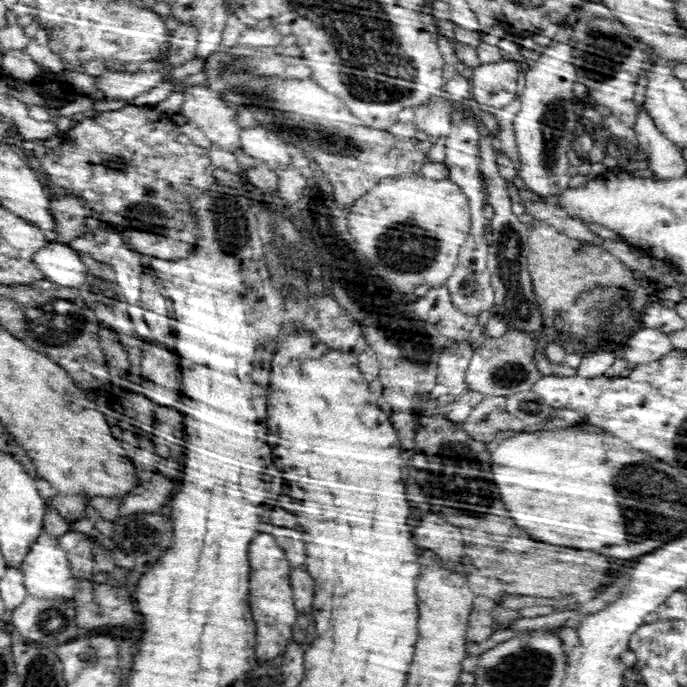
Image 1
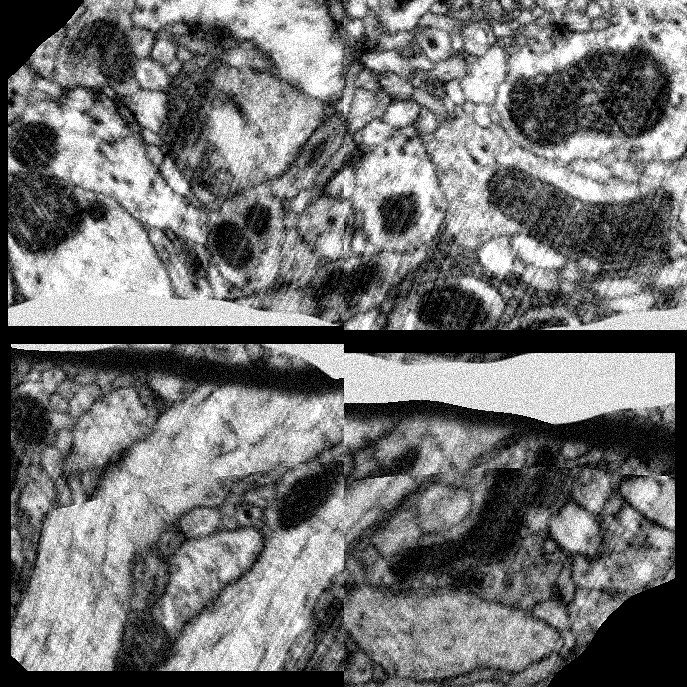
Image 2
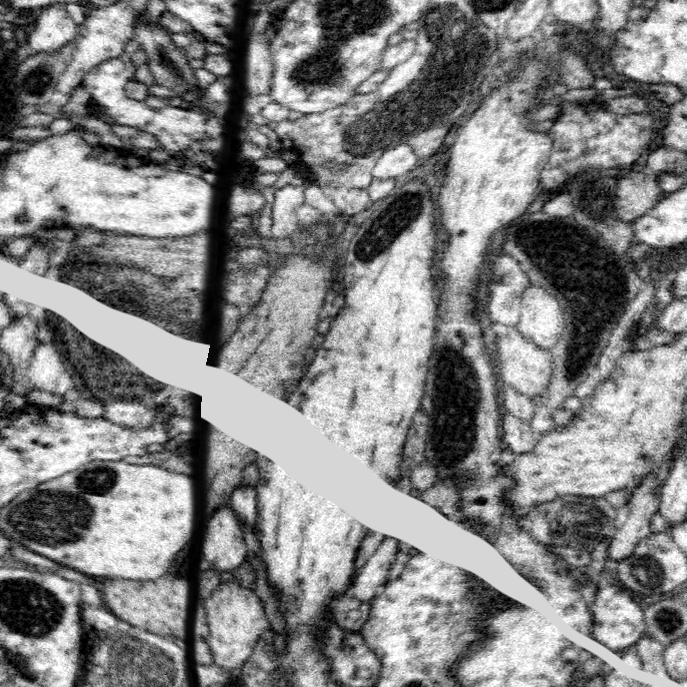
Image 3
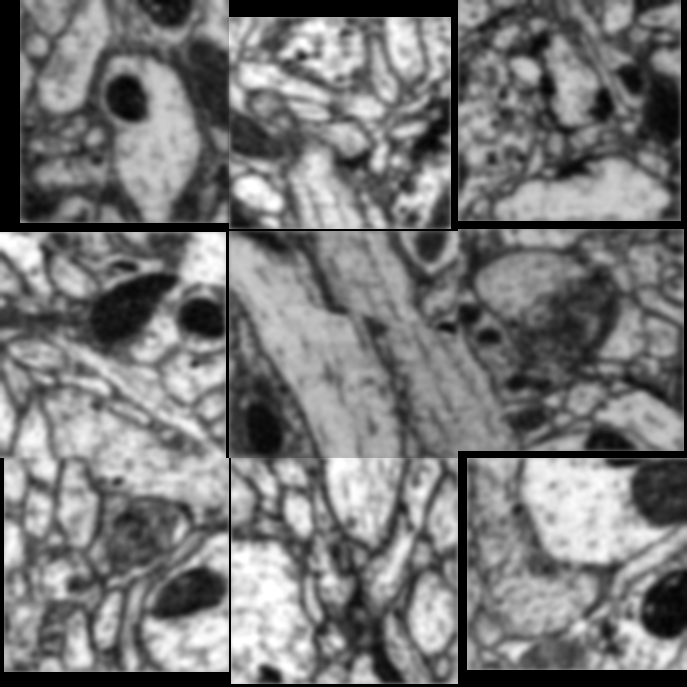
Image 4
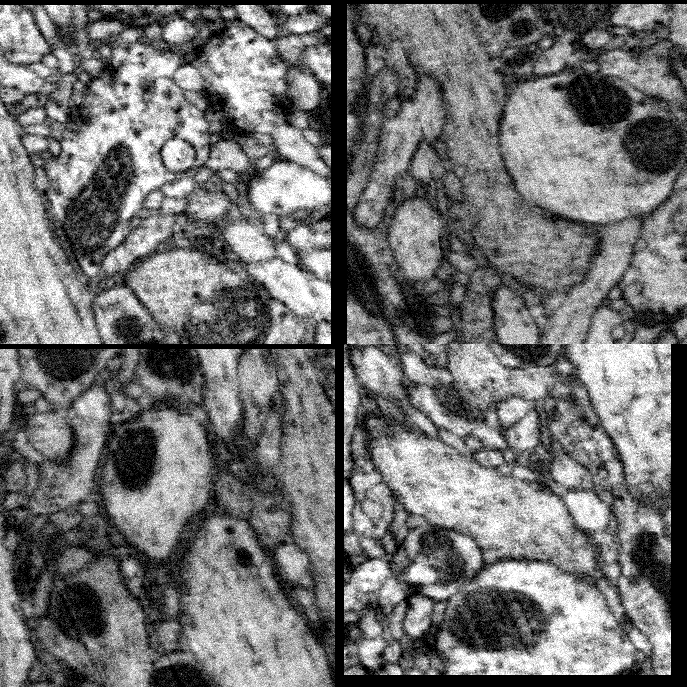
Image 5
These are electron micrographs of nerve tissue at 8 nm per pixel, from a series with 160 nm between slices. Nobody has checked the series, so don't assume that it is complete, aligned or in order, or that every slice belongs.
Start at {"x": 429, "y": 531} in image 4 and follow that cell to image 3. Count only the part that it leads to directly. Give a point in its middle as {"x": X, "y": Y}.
{"x": 223, "y": 546}

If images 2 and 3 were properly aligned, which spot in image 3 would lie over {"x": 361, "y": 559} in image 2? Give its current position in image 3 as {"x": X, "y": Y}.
{"x": 527, "y": 433}

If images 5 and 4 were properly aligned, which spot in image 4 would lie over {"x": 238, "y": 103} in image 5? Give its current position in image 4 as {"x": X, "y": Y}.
{"x": 565, "y": 101}

